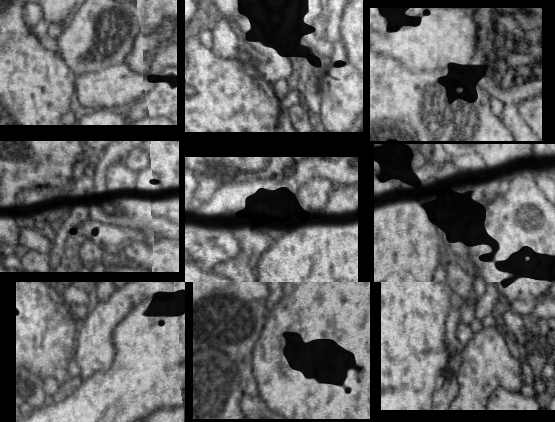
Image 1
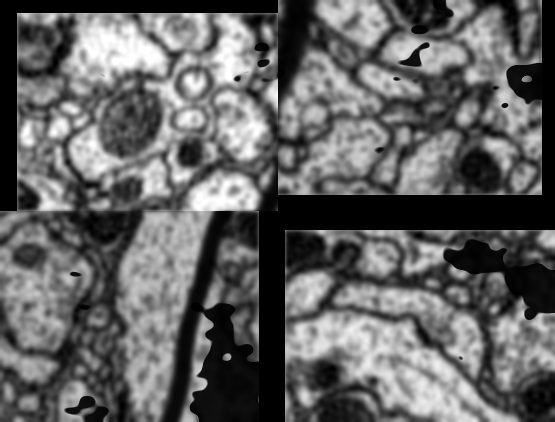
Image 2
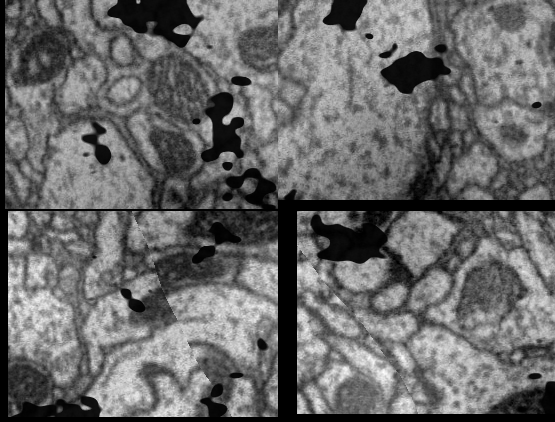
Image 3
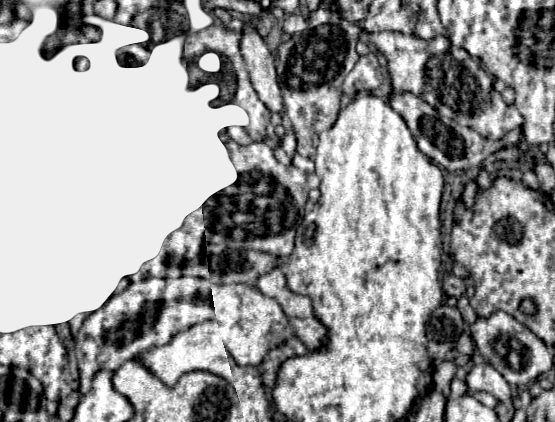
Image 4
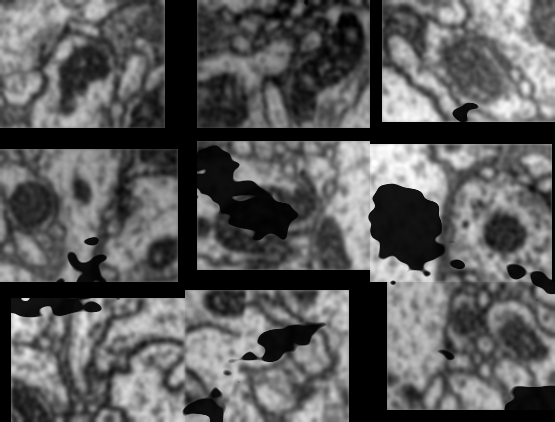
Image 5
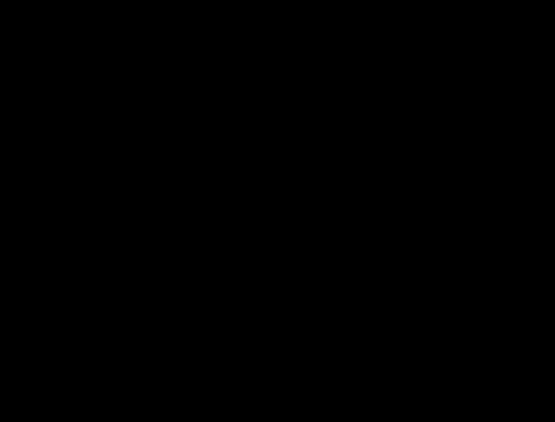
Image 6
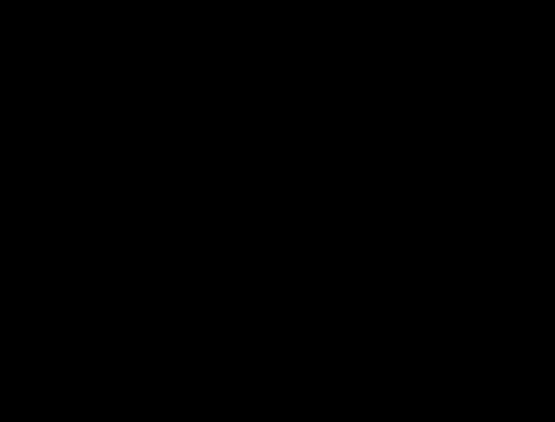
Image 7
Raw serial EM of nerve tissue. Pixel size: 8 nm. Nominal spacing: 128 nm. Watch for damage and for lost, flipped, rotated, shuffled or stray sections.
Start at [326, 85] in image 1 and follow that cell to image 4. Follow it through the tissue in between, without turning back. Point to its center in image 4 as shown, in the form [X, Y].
[368, 75]

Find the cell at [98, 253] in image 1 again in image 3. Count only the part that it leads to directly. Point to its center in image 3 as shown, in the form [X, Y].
[84, 249]

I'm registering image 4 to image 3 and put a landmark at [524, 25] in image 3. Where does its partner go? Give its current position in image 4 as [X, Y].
[530, 241]

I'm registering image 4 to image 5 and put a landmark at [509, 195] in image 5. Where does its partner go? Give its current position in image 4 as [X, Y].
[507, 189]

